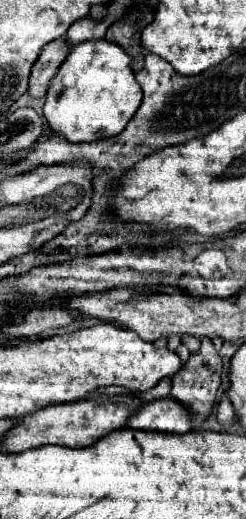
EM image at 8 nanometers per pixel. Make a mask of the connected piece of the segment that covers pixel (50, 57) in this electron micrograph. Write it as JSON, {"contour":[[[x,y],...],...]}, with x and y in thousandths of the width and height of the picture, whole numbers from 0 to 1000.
{"contour":[[[264,73],[232,77],[232,81],[199,81],[183,89],[183,96],[167,96],[150,119],[134,123],[126,146],[118,146],[118,173],[110,181],[134,189],[175,189],[191,177],[191,166],[224,143],[224,135],[248,127],[248,119],[264,116],[280,92],[264,85]]]}

